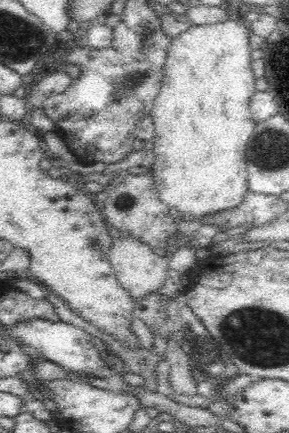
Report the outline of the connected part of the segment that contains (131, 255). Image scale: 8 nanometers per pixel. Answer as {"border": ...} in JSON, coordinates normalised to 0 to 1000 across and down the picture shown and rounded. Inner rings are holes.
{"border":[[[398,543],[377,584],[377,603],[391,630],[408,644],[408,656],[450,679],[450,688],[464,697],[491,693],[564,665],[578,633],[588,630],[581,591],[554,594],[533,587],[526,573],[457,547],[433,552]]]}

